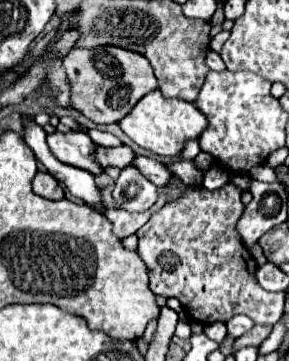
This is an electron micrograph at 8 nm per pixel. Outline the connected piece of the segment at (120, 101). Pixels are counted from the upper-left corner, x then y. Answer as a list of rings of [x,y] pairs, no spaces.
[[[97,46],[93,50],[73,48],[73,54],[67,54],[63,60],[63,68],[71,86],[71,104],[97,124],[119,122],[145,94],[157,88],[149,60],[143,54],[119,46]]]

